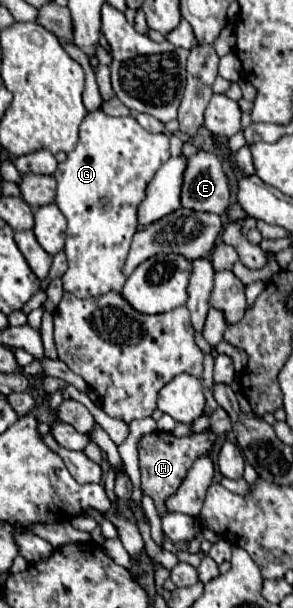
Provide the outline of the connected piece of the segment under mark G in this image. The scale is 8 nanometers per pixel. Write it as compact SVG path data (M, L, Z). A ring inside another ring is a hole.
M94 110L94 112L88 112L86 118L82 120L80 124L80 140L76 144L76 148L68 154L68 158L64 162L58 164L58 170L54 172L54 178L58 182L56 186L56 206L62 210L62 214L66 216L68 220L68 230L66 230L66 256L68 256L68 270L66 274L62 276L62 282L64 282L64 290L74 294L76 298L96 298L96 296L102 296L110 290L118 290L124 286L124 274L122 274L122 266L124 266L124 256L128 254L128 244L132 242L132 236L136 234L136 208L140 206L140 200L144 200L144 192L146 192L146 186L148 186L148 180L152 180L152 172L156 172L156 168L160 168L160 164L164 164L166 160L170 158L170 148L168 148L168 136L166 134L152 134L148 130L144 130L136 118L132 116L126 116L126 118L112 118L112 116L106 116L102 110Z

